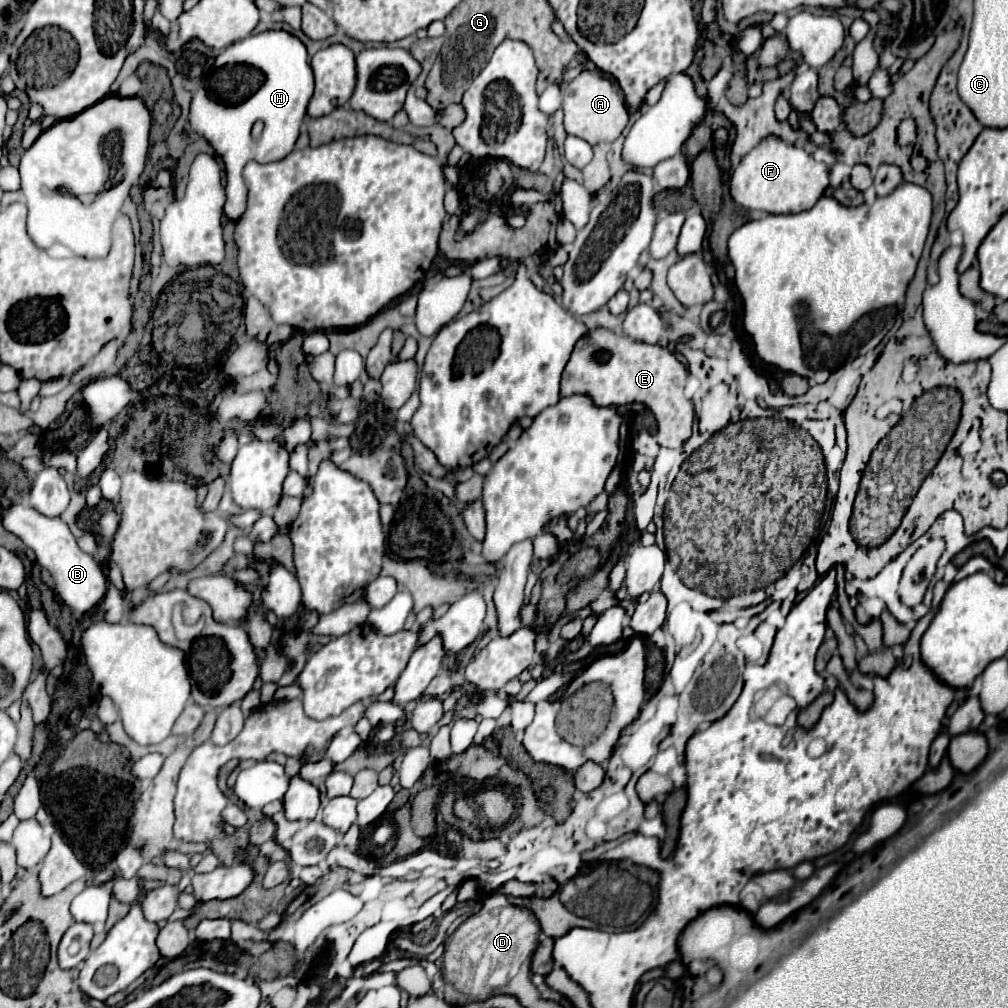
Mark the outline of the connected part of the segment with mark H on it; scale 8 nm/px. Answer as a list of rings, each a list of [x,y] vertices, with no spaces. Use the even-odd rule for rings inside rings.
[[[267,30],[267,32],[255,34],[255,36],[247,36],[245,40],[239,40],[237,44],[229,46],[223,54],[217,56],[213,80],[207,80],[207,84],[199,88],[195,98],[201,98],[201,100],[191,104],[189,126],[191,126],[193,132],[197,132],[205,140],[209,140],[213,144],[213,148],[217,150],[217,154],[225,162],[225,170],[227,170],[225,216],[231,222],[241,220],[241,216],[245,214],[245,204],[247,204],[247,192],[249,190],[247,190],[247,186],[243,182],[243,176],[241,176],[243,166],[249,160],[255,160],[259,164],[277,162],[277,160],[283,160],[293,150],[293,146],[297,142],[297,136],[299,136],[299,126],[305,118],[307,102],[311,100],[311,96],[313,96],[313,70],[309,66],[307,50],[301,44],[301,40],[297,40],[295,36],[291,36],[283,30]],[[219,86],[239,86],[239,88],[235,88],[233,94],[221,94]],[[255,120],[265,122],[265,130],[263,130],[259,142],[251,140],[251,126],[253,126]]]

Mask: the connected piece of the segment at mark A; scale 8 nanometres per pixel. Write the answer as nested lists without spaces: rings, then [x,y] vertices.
[[[581,72],[563,92],[563,112],[565,112],[565,130],[571,136],[577,136],[589,144],[613,142],[621,136],[623,128],[629,122],[629,112],[625,108],[623,92],[605,76],[593,72]]]

